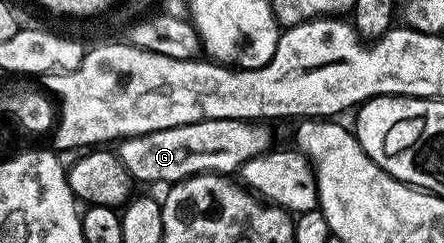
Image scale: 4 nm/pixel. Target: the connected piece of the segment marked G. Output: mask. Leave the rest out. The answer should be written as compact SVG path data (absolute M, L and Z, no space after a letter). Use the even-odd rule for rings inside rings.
M203 118L197 124L181 124L177 128L165 128L157 132L149 132L141 136L122 139L118 143L117 153L121 164L136 183L139 182L163 182L170 184L180 182L194 174L225 174L234 175L253 156L261 156L272 149L270 125L262 121L246 122L245 120L213 120Z

